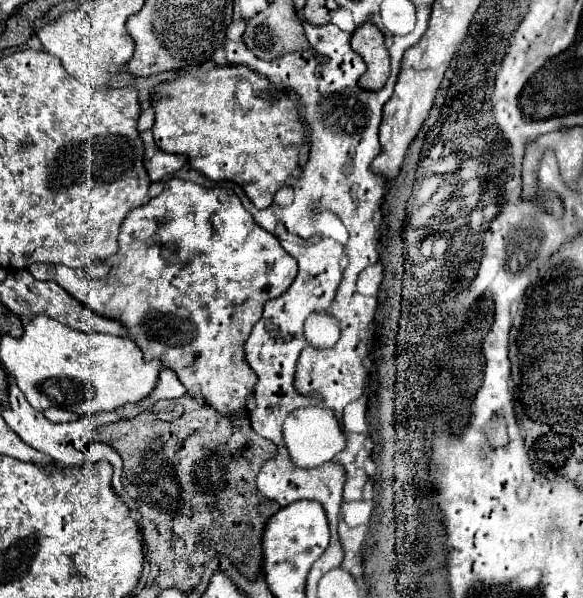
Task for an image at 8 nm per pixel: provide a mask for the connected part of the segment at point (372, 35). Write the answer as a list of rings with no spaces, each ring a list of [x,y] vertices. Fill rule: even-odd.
[[[363,23],[351,35],[351,47],[367,65],[367,71],[359,79],[359,87],[379,91],[389,77],[389,53],[383,43],[383,33],[375,25]]]

